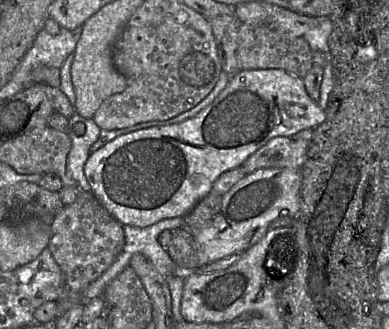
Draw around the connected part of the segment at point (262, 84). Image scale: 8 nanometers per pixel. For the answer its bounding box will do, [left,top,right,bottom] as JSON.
[84,69,326,228]

